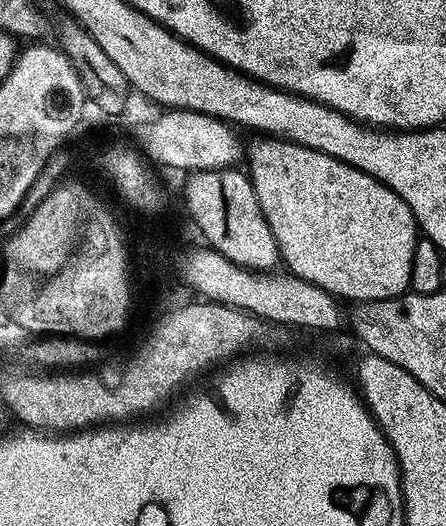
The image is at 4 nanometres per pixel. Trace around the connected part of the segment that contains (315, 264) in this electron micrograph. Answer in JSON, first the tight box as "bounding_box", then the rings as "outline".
{"bounding_box":[247,139,419,303],"outline":[[[261,139],[261,142],[258,143],[257,146],[254,147],[253,150],[248,150],[247,153],[247,161],[249,157],[249,166],[247,166],[247,172],[249,175],[250,181],[253,182],[253,186],[255,187],[255,193],[257,198],[259,199],[259,203],[263,207],[263,215],[267,219],[267,223],[271,227],[271,231],[275,235],[275,239],[277,240],[277,245],[281,248],[281,253],[283,256],[284,264],[291,270],[291,272],[295,276],[299,276],[304,280],[310,281],[313,284],[317,284],[319,288],[325,289],[327,292],[331,293],[337,299],[344,299],[346,297],[349,300],[349,303],[356,303],[359,301],[382,301],[383,299],[387,299],[388,297],[400,297],[402,293],[406,292],[410,288],[409,280],[411,279],[411,267],[413,266],[413,256],[415,255],[415,251],[417,250],[417,243],[419,240],[419,226],[417,223],[416,217],[413,216],[413,212],[411,211],[411,207],[405,202],[405,200],[400,197],[399,194],[394,189],[388,189],[385,184],[381,181],[376,181],[374,177],[371,175],[367,175],[361,169],[355,169],[345,164],[344,161],[340,161],[339,159],[335,159],[331,155],[327,155],[326,153],[320,153],[319,151],[315,151],[311,147],[303,147],[302,145],[296,145],[294,141],[282,141],[280,139]]]}

